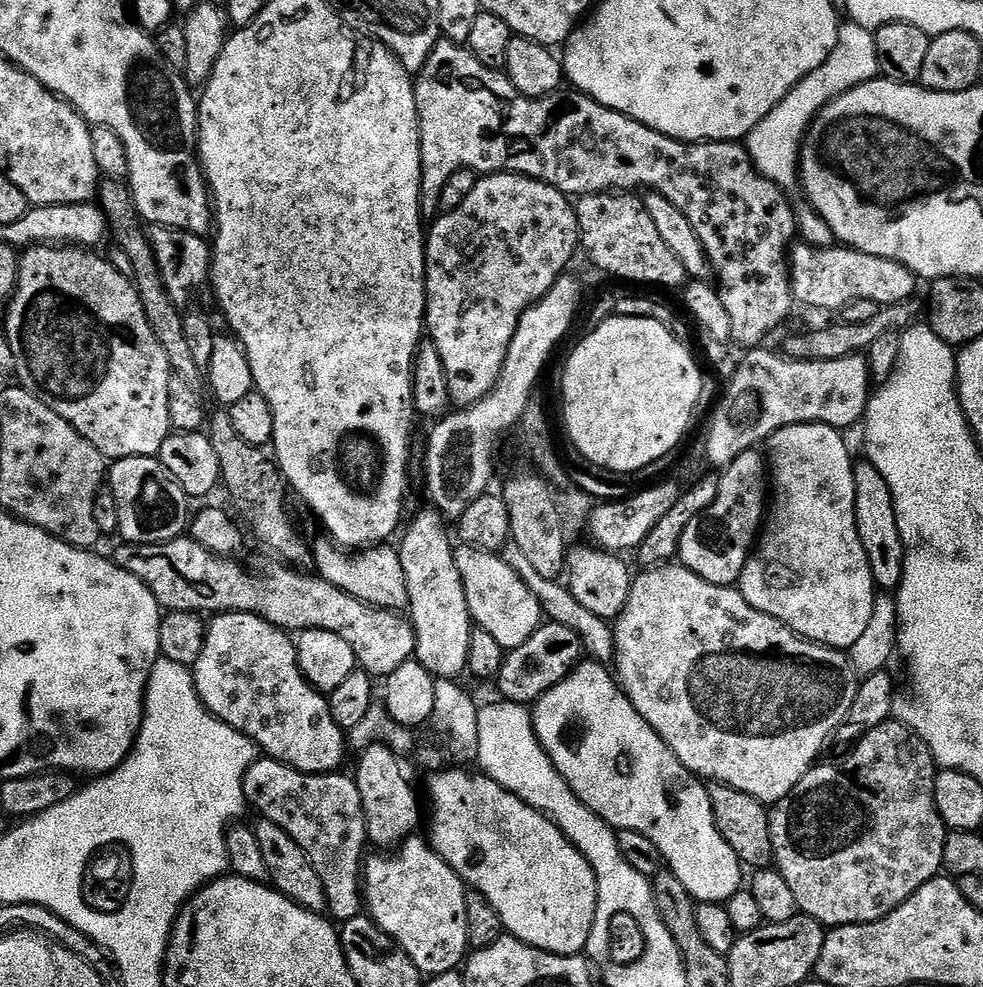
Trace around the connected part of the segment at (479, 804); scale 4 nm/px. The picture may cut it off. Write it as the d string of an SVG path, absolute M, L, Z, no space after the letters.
M440 770L429 775L432 777L428 780L428 800L432 803L432 836L430 835L432 849L464 879L465 885L469 889L480 892L488 899L490 906L494 906L494 910L498 910L498 918L502 918L507 935L518 938L538 950L546 950L559 956L581 955L588 947L588 939L592 933L596 907L598 906L598 882L590 862L586 862L584 855L568 841L566 834L562 834L562 830L558 830L558 826L550 817L543 816L538 810L526 806L526 802L522 802L522 798L510 794L502 786L498 786L498 782L494 782L490 777L483 774L471 776L468 772L444 771Z

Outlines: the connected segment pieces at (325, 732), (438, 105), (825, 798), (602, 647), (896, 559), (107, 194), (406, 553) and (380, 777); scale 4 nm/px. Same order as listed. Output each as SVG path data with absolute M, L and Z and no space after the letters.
M222 612L213 615L207 621L202 654L196 665L194 665L194 675L200 700L208 707L208 711L231 726L233 732L240 732L241 735L252 739L265 757L283 764L289 764L291 768L296 768L300 772L334 772L341 767L339 764L343 762L344 755L350 752L349 745L346 743L345 729L340 728L338 722L334 722L334 714L330 714L327 695L323 692L317 692L310 681L304 677L298 666L298 654L296 653L293 637L285 632L283 628L277 628L275 624L266 622L260 616L255 616L253 612Z
M443 38L436 41L431 54L428 55L428 61L424 64L424 69L415 77L414 87L416 90L416 105L418 106L418 122L420 123L420 153L422 154L420 210L425 217L432 218L437 215L442 186L446 186L446 182L460 168L469 168L471 172L477 174L516 172L520 176L529 176L535 180L546 182L569 198L594 196L598 192L611 192L615 188L620 190L644 188L643 190L651 190L670 198L670 202L674 202L674 206L678 206L678 210L682 210L682 214L686 214L686 222L690 222L690 226L694 228L694 234L698 236L698 242L706 250L708 265L712 268L712 276L718 285L722 305L725 306L727 317L730 318L730 334L732 335L731 343L733 345L741 344L741 349L744 350L761 347L765 343L764 339L791 314L792 308L794 309L790 249L798 236L795 214L792 212L792 205L784 189L779 184L770 182L753 166L752 157L749 156L747 147L743 143L730 140L709 140L707 142L675 140L658 130L647 128L642 122L638 122L626 114L602 106L597 100L590 99L583 92L573 91L572 96L553 94L543 96L540 100L529 100L508 81L507 75L503 71L482 66L482 62L478 62L476 55L468 51L465 45L455 44L453 40Z
M890 718L884 724L867 729L855 741L854 747L856 749L837 764L820 762L813 766L802 778L802 782L798 782L798 786L794 786L794 790L790 790L790 794L776 803L770 812L774 867L782 874L782 878L786 878L790 890L794 893L794 902L798 902L800 912L814 918L828 930L851 924L878 922L889 916L898 906L902 906L902 902L910 899L926 882L941 875L944 867L944 843L949 833L934 802L934 782L938 771L936 759L930 754L926 742L922 742L922 738L918 738L907 724L899 719Z
M509 542L500 555L506 562L506 566L510 566L510 570L514 570L514 574L518 574L518 578L522 578L522 582L526 582L526 590L530 590L530 594L534 598L538 598L541 613L551 623L570 626L570 630L574 630L574 634L578 634L578 638L583 642L585 653L597 664L608 666L615 661L616 647L612 633L613 625L609 621L598 618L598 614L590 614L590 610L586 610L586 606L582 606L582 602L578 602L578 598L574 598L567 583L551 580L545 578L543 574L538 574L538 570L534 570L534 565L526 559L526 554L522 554L522 550L517 544Z
M861 462L854 467L854 494L856 525L862 538L862 546L866 550L866 558L870 562L870 574L877 589L895 590L899 588L904 573L904 547L898 534L898 522L894 514L894 498L890 494L890 486L886 486L886 478L878 474L873 464Z
M105 179L98 189L98 207L108 219L111 239L116 239L117 246L124 251L124 256L128 259L129 266L132 267L130 276L136 285L136 293L142 302L142 310L146 310L146 322L150 322L150 330L154 330L154 338L158 338L162 350L166 350L166 358L170 358L173 373L186 378L190 386L198 390L203 389L206 376L194 362L193 352L189 349L183 330L185 313L172 301L162 282L162 274L158 270L158 262L150 243L149 233L140 215L136 213L136 203L132 197L131 187L124 182Z
M425 506L399 537L398 551L402 558L402 574L406 574L408 587L407 615L416 632L416 655L422 667L433 677L452 680L468 672L470 634L474 627L458 574L454 540L448 537L449 525L435 508Z
M373 742L371 745L369 745L368 748L365 748L363 751L359 753L358 758L360 758L360 765L357 766L356 772L354 771L354 779L356 781L356 785L358 786L358 794L362 794L362 806L364 807L364 821L366 822L366 830L368 831L368 838L369 841L374 845L377 844L377 849L380 850L392 850L395 849L397 846L404 843L405 840L408 839L409 836L413 835L417 831L416 828L420 824L420 804L418 801L416 801L416 792L414 789L412 789L412 784L410 781L407 780L406 777L404 777L404 768L402 765L400 765L400 762L402 762L401 757L399 755L396 755L395 752L392 752L391 749L388 748L387 745L384 743L379 742Z

